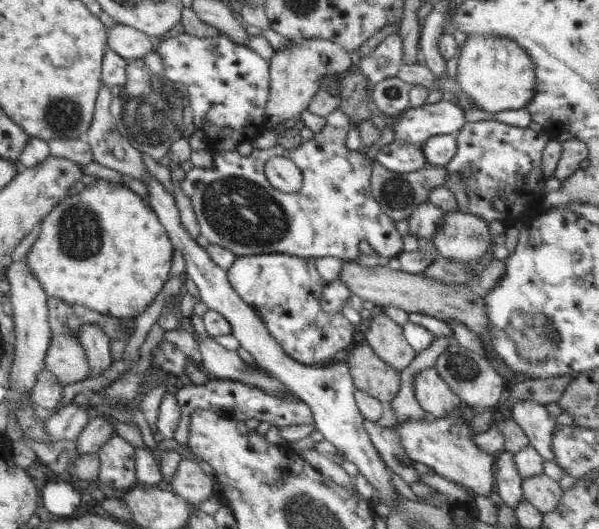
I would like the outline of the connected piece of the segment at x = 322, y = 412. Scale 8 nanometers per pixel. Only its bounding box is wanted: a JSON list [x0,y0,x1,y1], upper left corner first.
[146,173,402,507]

